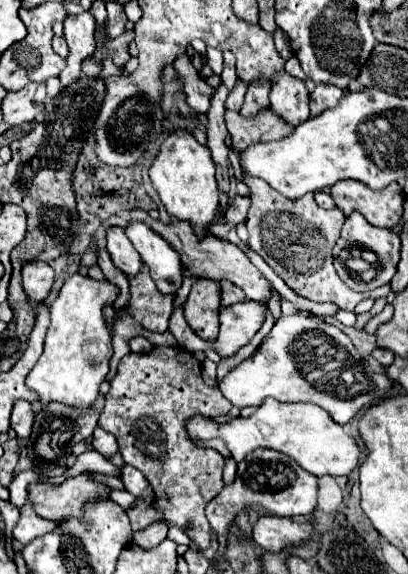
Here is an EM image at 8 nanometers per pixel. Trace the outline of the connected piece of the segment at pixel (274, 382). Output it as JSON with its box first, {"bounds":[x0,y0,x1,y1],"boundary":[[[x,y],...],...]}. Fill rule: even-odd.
{"bounds":[219,312,391,424],"boundary":[[[303,312],[281,316],[255,354],[227,372],[219,390],[237,408],[259,406],[269,396],[279,402],[313,402],[325,408],[337,424],[347,424],[363,406],[371,406],[385,398],[391,388],[391,380],[381,376],[381,382],[377,382],[377,374],[369,370],[369,364],[363,358],[361,362],[355,360],[353,364],[347,364],[349,368],[341,368],[341,340],[351,340],[341,336],[345,334],[337,326],[319,316]],[[341,370],[353,370],[359,386],[341,386]]]}

